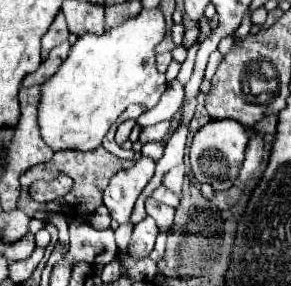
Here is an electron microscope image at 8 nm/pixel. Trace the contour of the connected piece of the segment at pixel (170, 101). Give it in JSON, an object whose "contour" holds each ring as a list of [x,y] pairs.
{"contour":[[[176,80],[170,82],[168,88],[166,88],[166,92],[162,94],[160,102],[152,110],[148,110],[146,114],[139,116],[136,122],[140,126],[158,124],[158,122],[164,122],[164,120],[174,122],[176,116],[178,116],[178,112],[180,112],[180,108],[182,108],[184,97],[184,86],[180,82],[176,82]]]}

